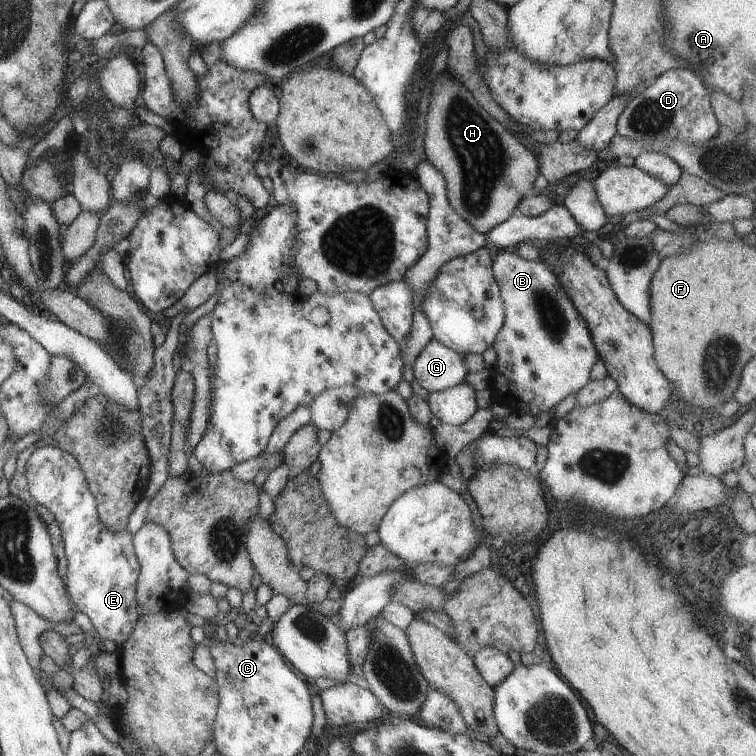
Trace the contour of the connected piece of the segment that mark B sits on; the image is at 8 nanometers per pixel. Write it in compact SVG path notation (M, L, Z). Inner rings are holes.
M501 252L492 261L493 278L503 299L504 321L492 344L496 360L491 368L491 402L503 404L513 413L532 417L550 411L561 399L575 394L589 380L589 370L599 357L589 329L559 279L543 261L525 260L514 252Z

